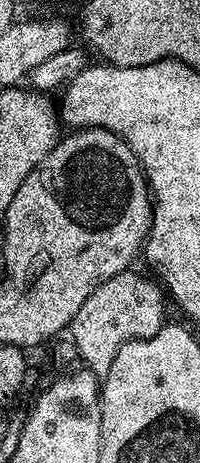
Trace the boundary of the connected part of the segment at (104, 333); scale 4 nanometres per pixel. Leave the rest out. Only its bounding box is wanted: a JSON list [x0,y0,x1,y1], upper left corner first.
[70,270,166,377]

